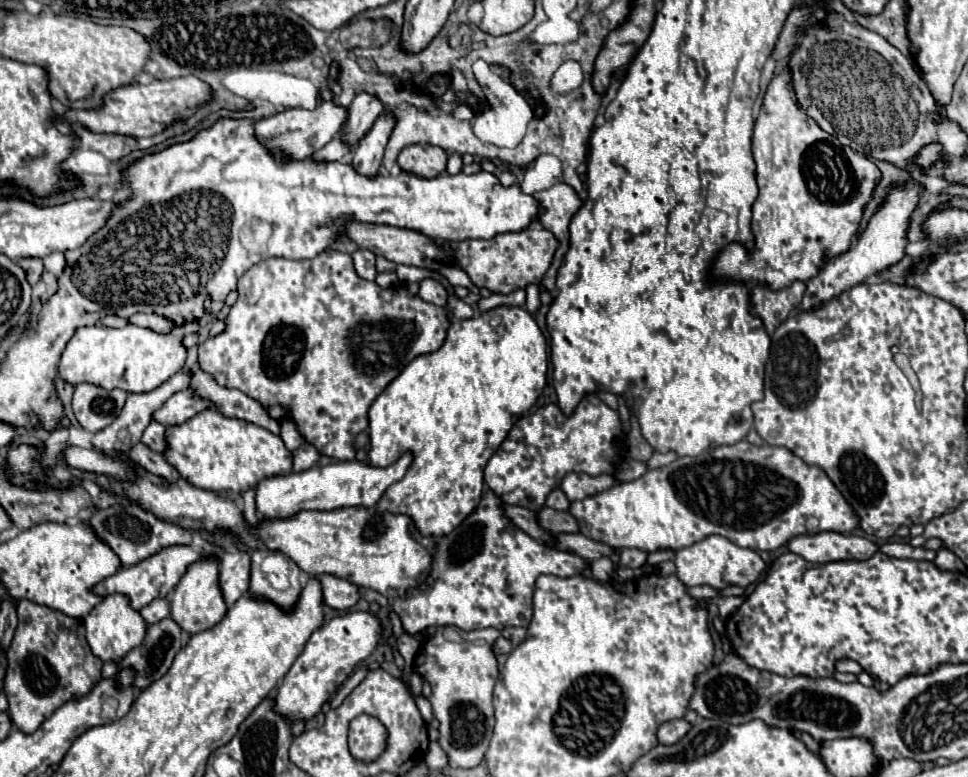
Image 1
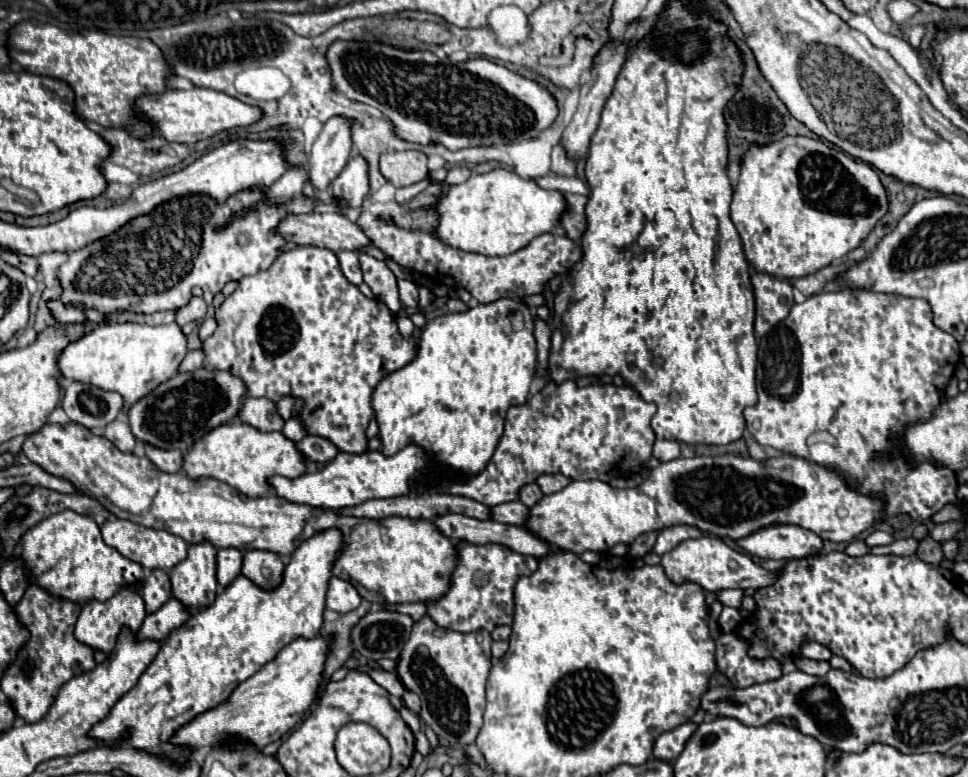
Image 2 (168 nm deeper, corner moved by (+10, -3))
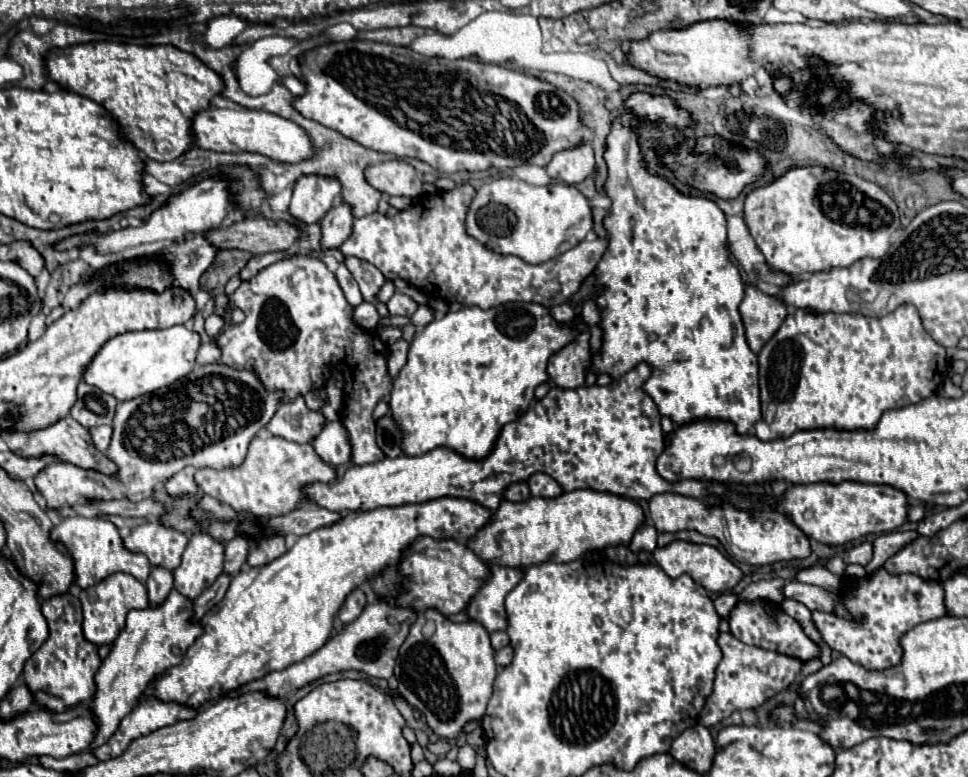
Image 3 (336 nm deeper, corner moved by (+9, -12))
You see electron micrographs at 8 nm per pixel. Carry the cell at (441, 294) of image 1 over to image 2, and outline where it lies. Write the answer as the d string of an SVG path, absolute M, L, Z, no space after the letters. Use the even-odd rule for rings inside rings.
M401 279L399 281L399 297L401 303L409 309L415 309L419 305L419 289L417 283L413 283L411 279Z

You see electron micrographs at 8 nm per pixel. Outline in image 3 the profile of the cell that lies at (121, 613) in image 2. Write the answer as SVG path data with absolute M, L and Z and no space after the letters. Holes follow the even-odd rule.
M116 572L108 578L104 578L102 582L80 590L78 598L80 598L82 610L84 610L84 636L86 636L86 640L90 640L92 644L98 644L98 646L110 644L118 638L118 632L122 632L122 628L124 628L126 614L132 608L148 608L146 586L126 572Z

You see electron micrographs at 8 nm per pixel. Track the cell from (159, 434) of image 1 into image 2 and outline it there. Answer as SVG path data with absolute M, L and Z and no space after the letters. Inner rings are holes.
M143 443L143 453L149 461L153 461L165 473L179 473L181 471L181 451L161 451L155 445Z

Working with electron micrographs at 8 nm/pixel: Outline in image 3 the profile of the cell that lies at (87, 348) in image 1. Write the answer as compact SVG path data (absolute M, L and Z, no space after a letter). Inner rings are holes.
M172 326L166 330L142 330L124 332L108 340L94 356L84 372L84 380L90 386L112 394L118 402L132 400L136 396L154 392L158 388L174 384L182 376L190 374L196 364L196 352L200 348L198 332L186 326Z

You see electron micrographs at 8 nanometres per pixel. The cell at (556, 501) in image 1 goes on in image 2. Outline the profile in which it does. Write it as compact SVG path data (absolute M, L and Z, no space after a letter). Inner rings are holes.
M529 483L529 485L525 485L525 487L521 489L521 501L523 501L527 507L537 505L541 499L543 499L543 493L541 493L541 489L537 487L537 483Z

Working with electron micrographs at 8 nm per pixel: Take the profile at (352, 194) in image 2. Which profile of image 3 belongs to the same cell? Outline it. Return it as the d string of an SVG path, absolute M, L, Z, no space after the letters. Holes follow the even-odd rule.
M338 204L320 220L320 246L324 250L338 248L352 232L352 210L348 204Z

